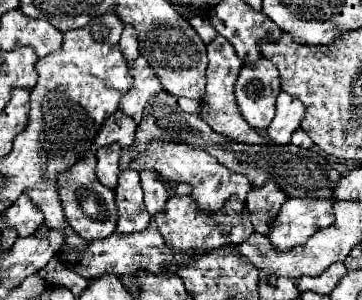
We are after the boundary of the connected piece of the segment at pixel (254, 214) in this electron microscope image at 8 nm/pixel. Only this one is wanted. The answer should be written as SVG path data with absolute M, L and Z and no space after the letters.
M266 181L262 187L254 187L246 197L246 207L250 209L250 219L254 225L254 231L264 235L270 231L268 221L276 217L282 203L286 201L286 193L274 185L274 181Z

